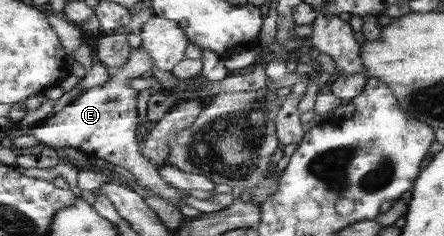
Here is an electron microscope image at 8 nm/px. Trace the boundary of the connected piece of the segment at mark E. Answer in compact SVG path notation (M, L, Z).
M143 48L133 50L129 62L123 68L111 68L107 71L111 75L103 86L95 86L88 91L79 94L69 102L63 109L48 116L43 122L36 124L29 133L34 138L53 149L73 147L84 150L91 157L103 158L106 161L122 166L128 170L136 182L143 188L156 192L159 197L175 205L185 219L198 218L203 214L193 208L182 204L183 198L188 194L183 189L172 187L160 173L160 167L153 164L141 150L139 142L139 112L137 112L137 91L130 85L134 78L143 76L145 72L154 67L152 56Z

